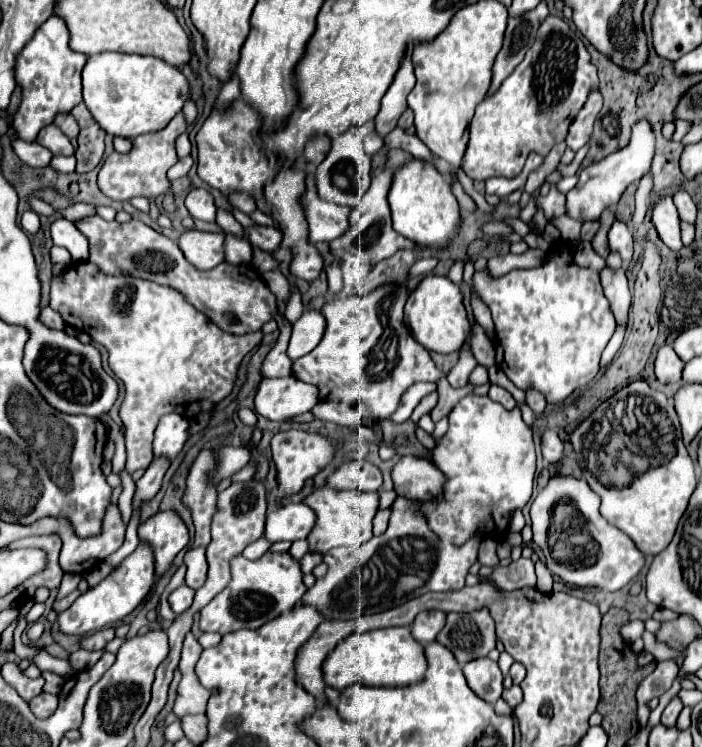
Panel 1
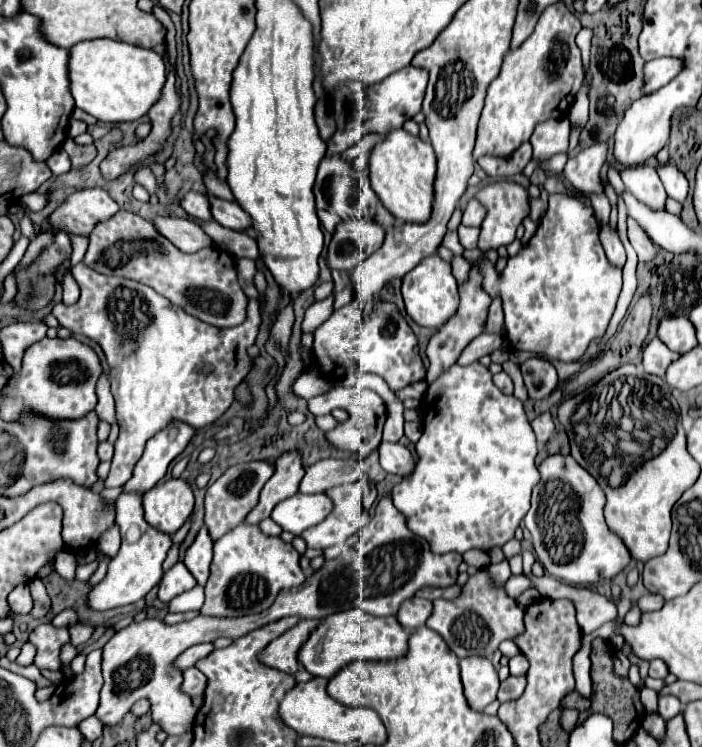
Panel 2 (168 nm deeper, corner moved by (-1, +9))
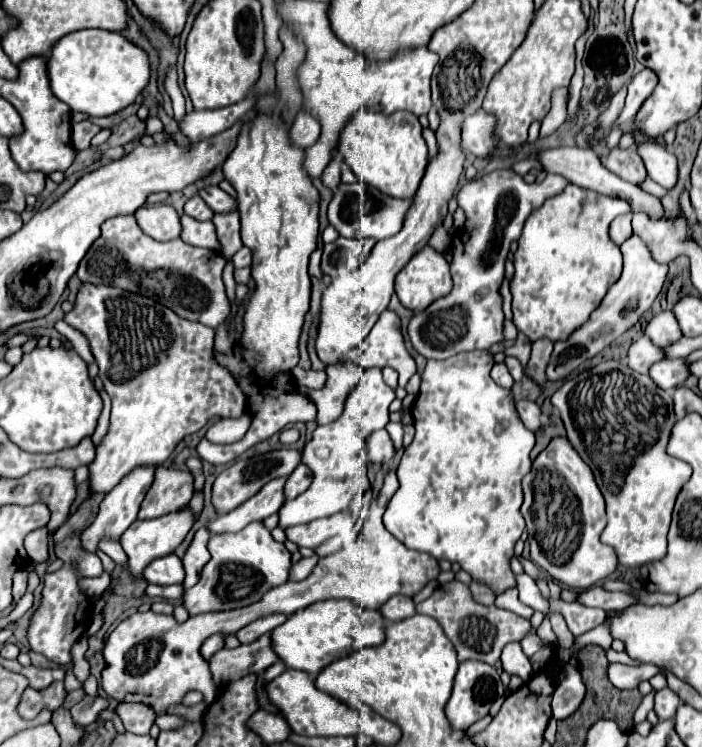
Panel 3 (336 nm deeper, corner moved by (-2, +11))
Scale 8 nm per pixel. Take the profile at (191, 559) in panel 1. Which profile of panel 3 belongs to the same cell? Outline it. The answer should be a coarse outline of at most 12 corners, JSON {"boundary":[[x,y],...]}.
{"boundary":[[201,527],[185,551],[183,587],[199,581],[209,561],[209,531]]}

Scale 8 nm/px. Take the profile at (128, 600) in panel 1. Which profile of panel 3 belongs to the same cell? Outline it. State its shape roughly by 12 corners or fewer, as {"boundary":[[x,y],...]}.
{"boundary":[[191,507],[135,521],[121,547],[127,569],[165,557],[195,523]]}

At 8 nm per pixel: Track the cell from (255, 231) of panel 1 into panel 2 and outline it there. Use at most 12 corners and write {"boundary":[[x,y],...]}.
{"boundary":[[210,197],[220,225],[244,231],[252,217],[238,203]]}

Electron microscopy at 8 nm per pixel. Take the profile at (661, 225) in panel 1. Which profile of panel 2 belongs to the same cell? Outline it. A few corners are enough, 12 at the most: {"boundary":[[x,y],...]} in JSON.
{"boundary":[[650,165],[624,169],[626,189],[652,211],[666,207],[666,189]]}

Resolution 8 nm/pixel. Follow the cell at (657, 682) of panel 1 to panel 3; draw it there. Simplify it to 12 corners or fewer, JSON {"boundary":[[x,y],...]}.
{"boundary":[[641,663],[609,665],[609,681],[617,689],[637,689],[659,667]]}

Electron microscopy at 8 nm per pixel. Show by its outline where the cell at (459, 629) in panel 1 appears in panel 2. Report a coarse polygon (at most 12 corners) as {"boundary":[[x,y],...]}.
{"boundary":[[480,569],[426,627],[460,659],[492,657],[524,629],[520,605]]}

